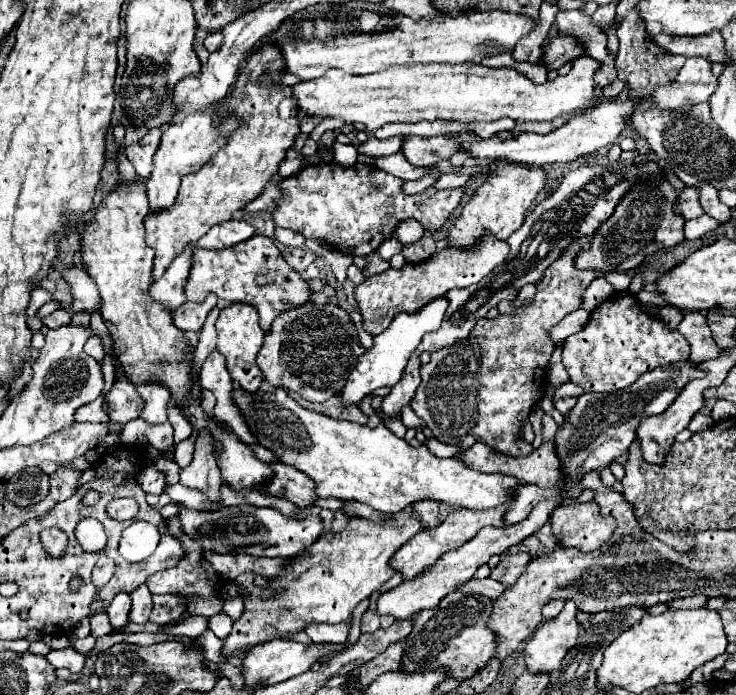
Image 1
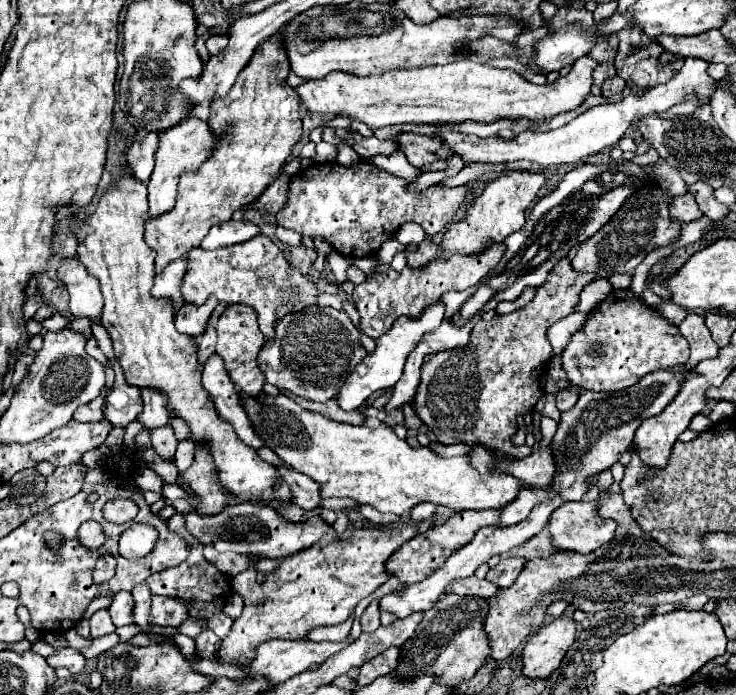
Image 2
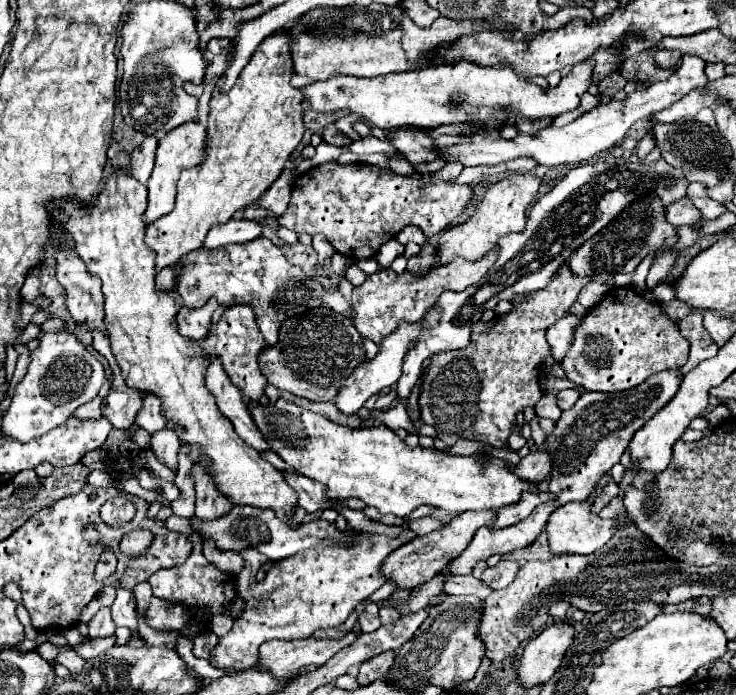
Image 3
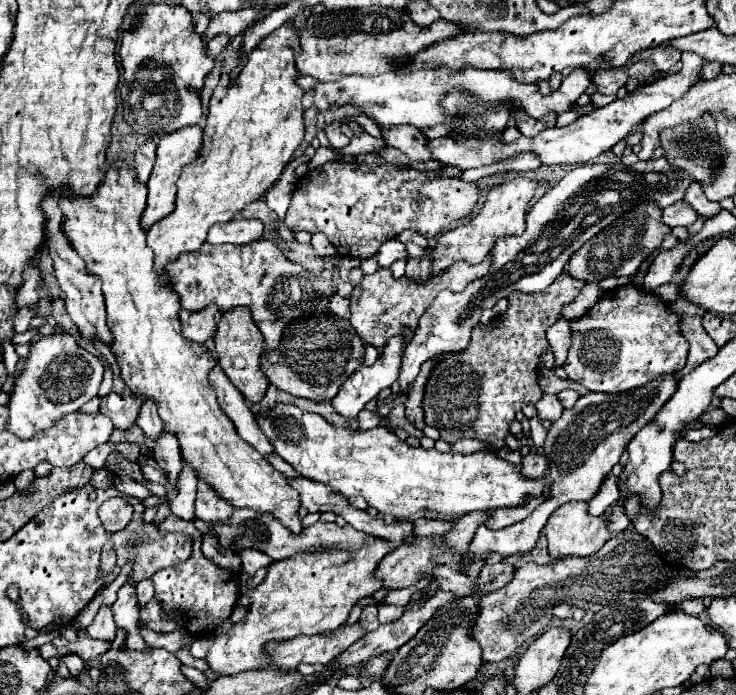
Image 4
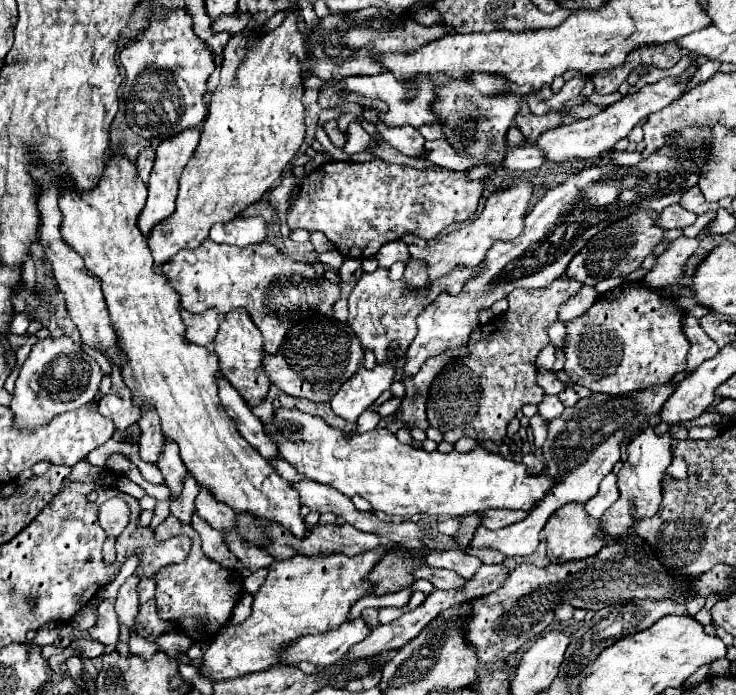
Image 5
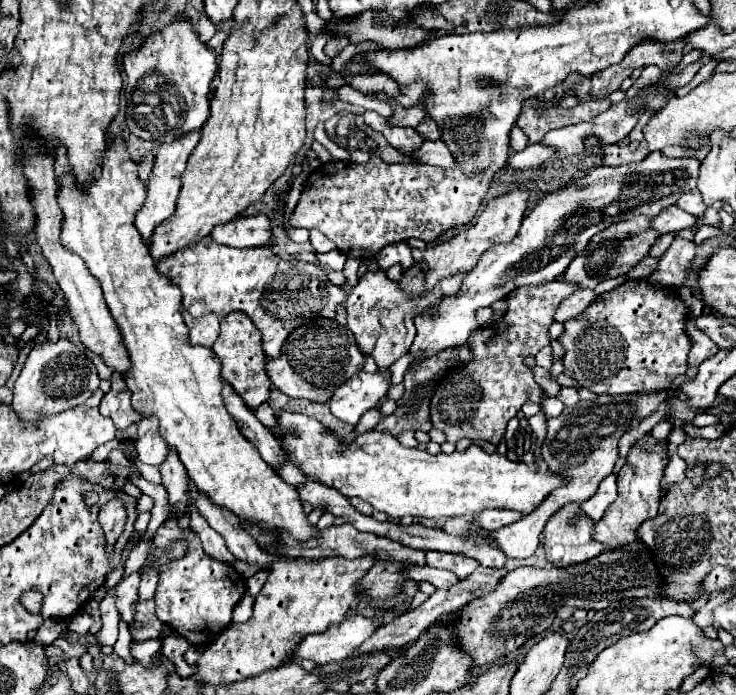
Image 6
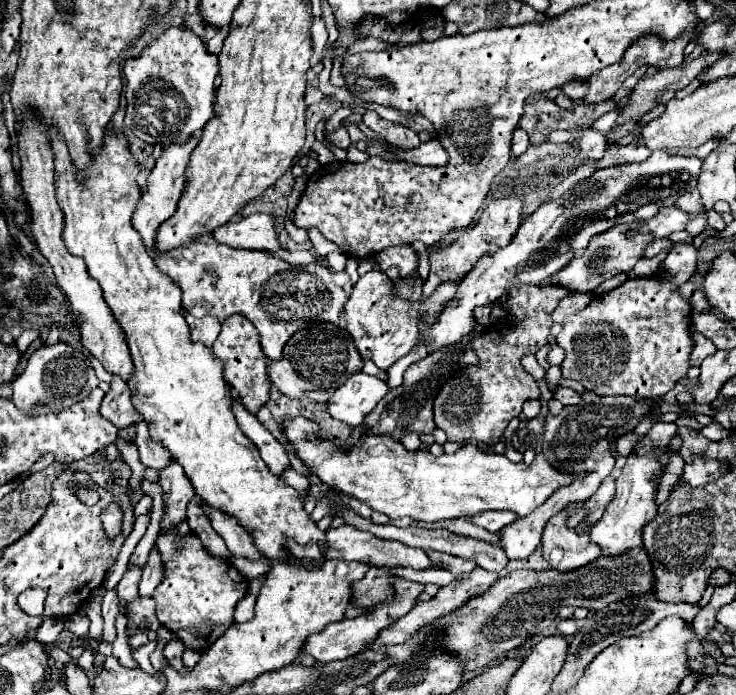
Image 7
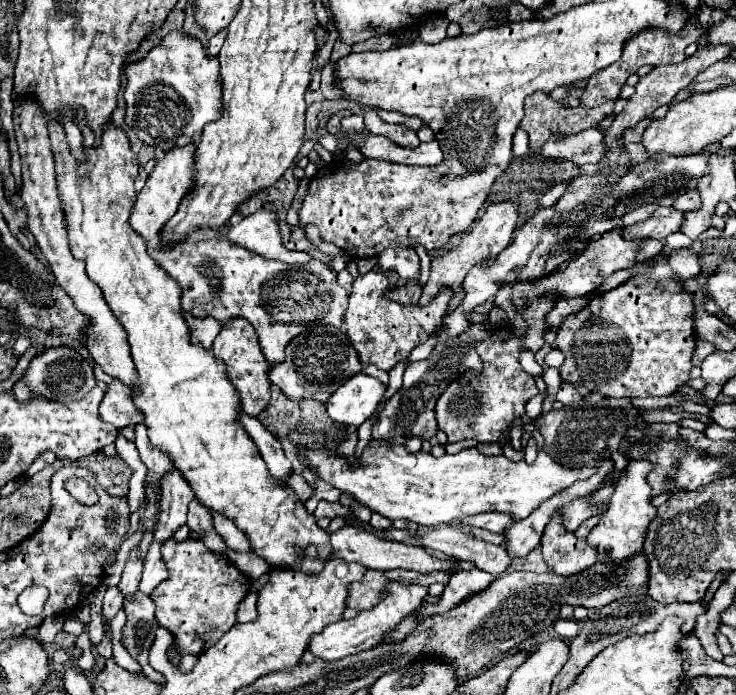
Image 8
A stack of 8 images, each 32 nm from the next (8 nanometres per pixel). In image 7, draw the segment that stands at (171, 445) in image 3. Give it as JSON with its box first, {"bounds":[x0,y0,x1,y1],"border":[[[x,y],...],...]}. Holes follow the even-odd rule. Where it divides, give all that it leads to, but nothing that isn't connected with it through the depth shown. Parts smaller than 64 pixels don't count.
{"bounds":[160,460,192,530],"border":[[[172,460],[164,472],[160,472],[160,486],[164,488],[164,504],[166,504],[166,514],[162,520],[162,530],[176,526],[186,518],[188,502],[192,500],[192,484],[188,484],[188,478],[184,476],[184,468]]]}

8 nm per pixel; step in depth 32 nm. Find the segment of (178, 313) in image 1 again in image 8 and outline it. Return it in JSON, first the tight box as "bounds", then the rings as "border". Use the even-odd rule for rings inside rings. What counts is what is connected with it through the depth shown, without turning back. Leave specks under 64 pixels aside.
{"bounds":[186,314,222,348],"border":[[[186,314],[186,322],[190,328],[192,344],[202,344],[204,348],[212,348],[212,342],[218,336],[222,324],[212,318],[194,318],[192,314]]]}

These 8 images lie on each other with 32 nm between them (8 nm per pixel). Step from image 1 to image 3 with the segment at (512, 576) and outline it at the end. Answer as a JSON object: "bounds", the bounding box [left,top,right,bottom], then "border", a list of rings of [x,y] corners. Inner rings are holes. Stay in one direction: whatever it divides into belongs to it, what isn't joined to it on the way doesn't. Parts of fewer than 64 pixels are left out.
{"bounds":[482,560,520,588],"border":[[[500,560],[496,566],[486,568],[482,580],[492,588],[508,588],[520,570],[520,562],[516,560]]]}

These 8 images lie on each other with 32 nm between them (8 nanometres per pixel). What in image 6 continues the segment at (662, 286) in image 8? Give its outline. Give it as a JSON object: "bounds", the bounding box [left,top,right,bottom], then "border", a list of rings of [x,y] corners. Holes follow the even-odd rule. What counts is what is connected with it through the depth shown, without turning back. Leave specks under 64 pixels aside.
{"bounds":[560,280,690,394],"border":[[[626,280],[622,286],[600,294],[582,314],[564,322],[564,336],[560,338],[566,354],[564,368],[570,378],[592,390],[594,394],[646,394],[672,386],[672,380],[678,374],[684,374],[688,364],[690,340],[686,336],[686,318],[688,308],[682,300],[672,292],[672,288],[652,286],[646,280]]]}

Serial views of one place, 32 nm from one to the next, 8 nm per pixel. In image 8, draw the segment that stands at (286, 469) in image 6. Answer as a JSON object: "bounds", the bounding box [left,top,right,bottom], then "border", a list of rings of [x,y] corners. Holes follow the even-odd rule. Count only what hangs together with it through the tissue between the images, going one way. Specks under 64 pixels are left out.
{"bounds":[286,472,312,502],"border":[[[290,472],[286,482],[288,482],[288,486],[292,486],[292,488],[298,492],[298,498],[300,498],[302,502],[306,502],[306,500],[312,496],[312,488],[310,488],[310,484],[308,484],[300,474]]]}

